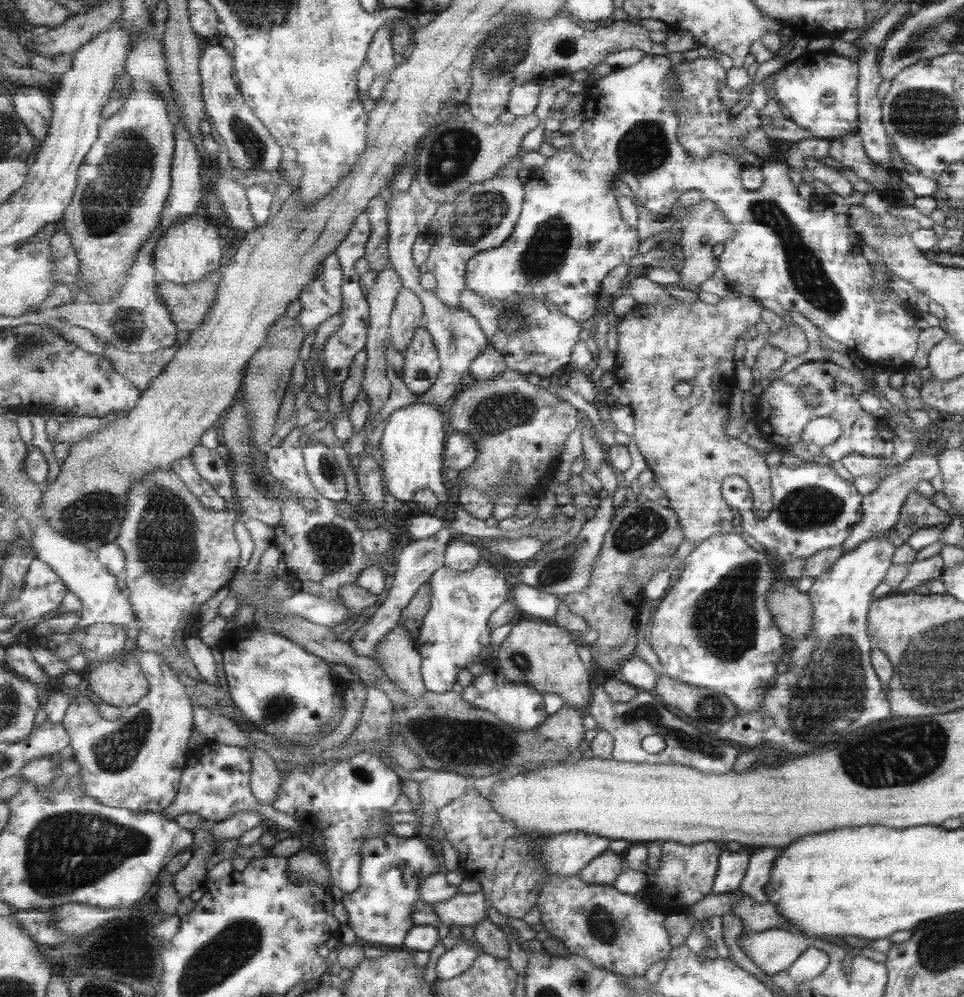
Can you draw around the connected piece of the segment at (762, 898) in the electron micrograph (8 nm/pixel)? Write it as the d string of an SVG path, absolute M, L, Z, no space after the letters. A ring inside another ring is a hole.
M773 847L759 848L759 852L753 853L748 859L747 869L737 888L739 892L743 892L743 896L747 896L755 903L767 903L767 896L763 888L769 879L771 865L777 859L778 850L779 848L773 850Z

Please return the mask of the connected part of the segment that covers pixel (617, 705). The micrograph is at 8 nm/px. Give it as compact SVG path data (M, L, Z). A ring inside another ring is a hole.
M595 665L589 667L589 670L591 670L594 691L586 713L597 721L597 732L604 730L612 733L615 739L613 759L637 764L683 764L700 769L701 772L729 772L731 766L734 766L737 750L732 745L727 746L727 742L723 742L723 739L717 742L716 733L703 734L703 746L701 746L701 732L697 727L691 726L691 722L685 722L677 718L671 710L667 710L654 692L640 691L633 700L614 701L603 687L605 674ZM651 734L659 734L665 740L666 747L660 753L650 754L643 750L643 738Z

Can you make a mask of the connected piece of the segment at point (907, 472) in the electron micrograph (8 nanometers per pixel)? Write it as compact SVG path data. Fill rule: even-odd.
M921 452L915 456L909 456L903 463L900 463L900 467L893 474L881 480L873 492L862 497L861 518L851 527L847 538L840 544L842 552L853 550L863 540L869 540L884 532L890 532L892 526L897 522L905 498L915 490L915 483L922 480L930 481L933 476L938 474L940 473L937 458L923 455Z

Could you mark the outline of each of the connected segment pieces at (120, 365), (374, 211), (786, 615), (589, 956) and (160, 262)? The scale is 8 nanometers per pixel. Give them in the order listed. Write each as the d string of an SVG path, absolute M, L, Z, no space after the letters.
M182 332L178 335L178 343L173 347L149 354L131 353L115 349L112 344L104 344L105 354L102 357L106 362L111 362L117 372L139 387L141 393L145 393L180 351L183 346L179 343L180 336L183 336Z
M381 198L373 199L368 205L366 212L370 214L370 227L372 233L365 246L365 254L363 257L368 261L369 269L374 271L374 273L376 274L376 281L377 276L379 276L381 272L384 271L385 266L387 266L387 262L390 262L390 254L388 249L388 238L390 237L390 224L387 217L387 206L386 204L382 204Z
M785 581L777 583L767 594L772 620L788 641L803 640L812 627L812 604L807 593L797 591Z
M578 875L571 878L549 878L541 887L541 896L537 902L542 918L542 935L558 938L572 955L586 958L593 967L617 973L621 977L644 976L651 964L671 954L672 939L665 926L667 915L649 901L639 902L635 896L619 891L612 884L587 884Z
M194 213L189 218L176 222L157 241L154 254L154 265L157 269L158 282L175 284L191 284L207 278L215 271L221 271L223 260L223 246L219 230L207 221L207 215Z

